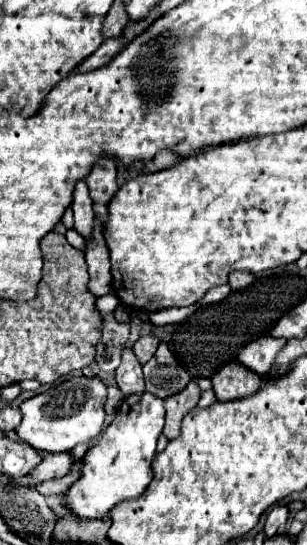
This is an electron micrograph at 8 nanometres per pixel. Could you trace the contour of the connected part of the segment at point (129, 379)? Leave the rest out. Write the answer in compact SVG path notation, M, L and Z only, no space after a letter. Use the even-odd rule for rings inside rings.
M126 347L122 353L122 363L116 369L116 383L126 397L128 395L140 395L144 391L142 365L130 347Z

